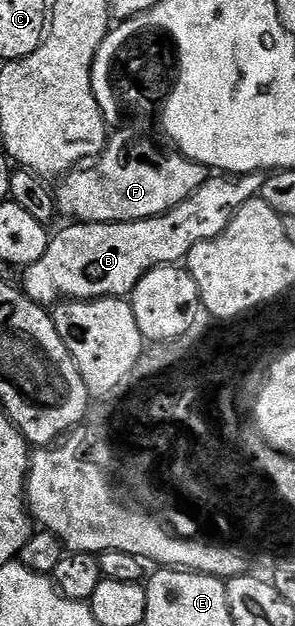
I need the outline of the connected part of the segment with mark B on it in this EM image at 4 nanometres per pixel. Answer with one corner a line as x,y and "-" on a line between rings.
242,172
237,175
229,174
213,174
210,175
203,182
203,186
199,186
199,190
195,190
195,194
191,194
179,206
175,206
170,212
166,212
163,216
153,216
150,220
127,220
115,224
83,224
80,222
70,223
70,228
65,228
61,233
54,235
50,239
47,250
43,254
43,258
39,258
39,262
30,264
28,268
24,269
23,276
25,276
25,284
23,283
23,291
26,296
35,301
35,303
42,306
53,306
58,302
67,300
99,300
107,296
115,296
118,298
125,298
132,293
133,287
138,284
141,279
145,277
146,272
150,272
152,268
159,268
162,266
177,266
188,257
189,251
195,246
199,246
199,242
215,238
219,234
223,234
223,230
227,230
227,226
231,222
231,218
237,213
240,208
247,202
258,199
260,197
263,186
265,185
265,176
259,172

